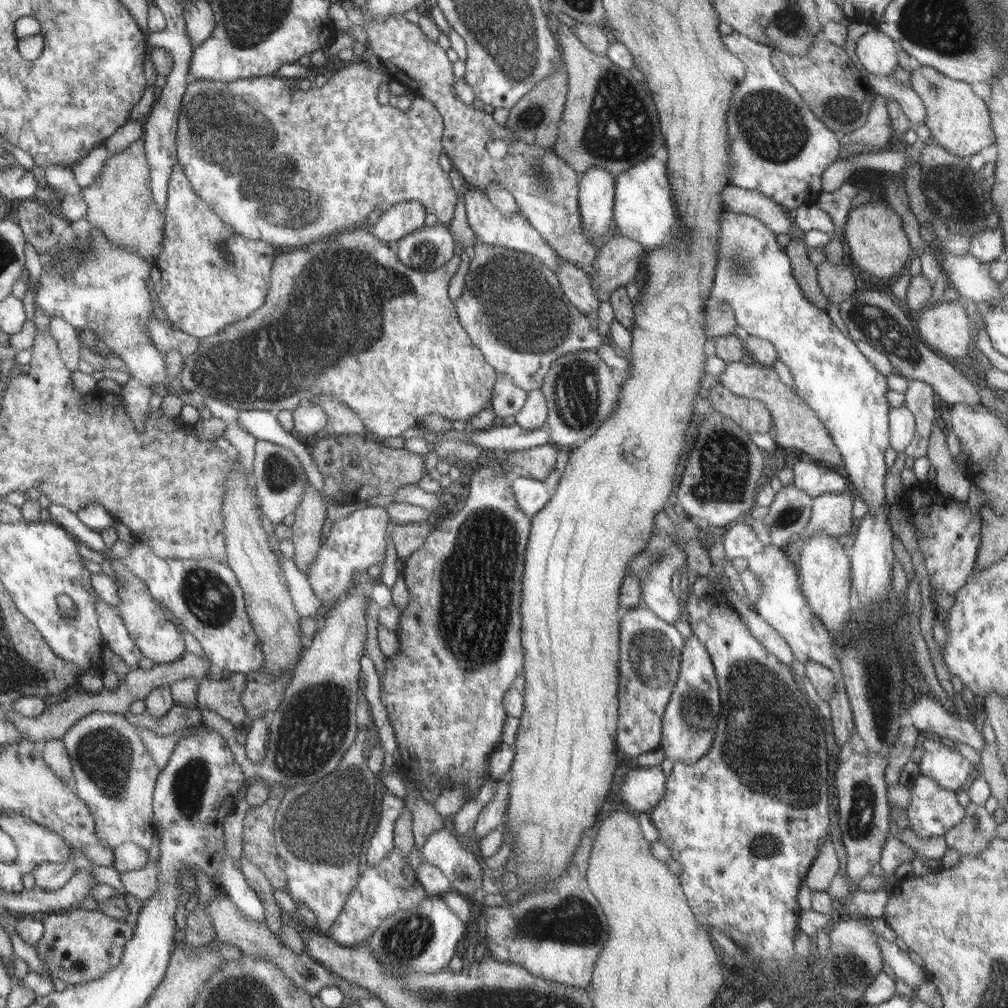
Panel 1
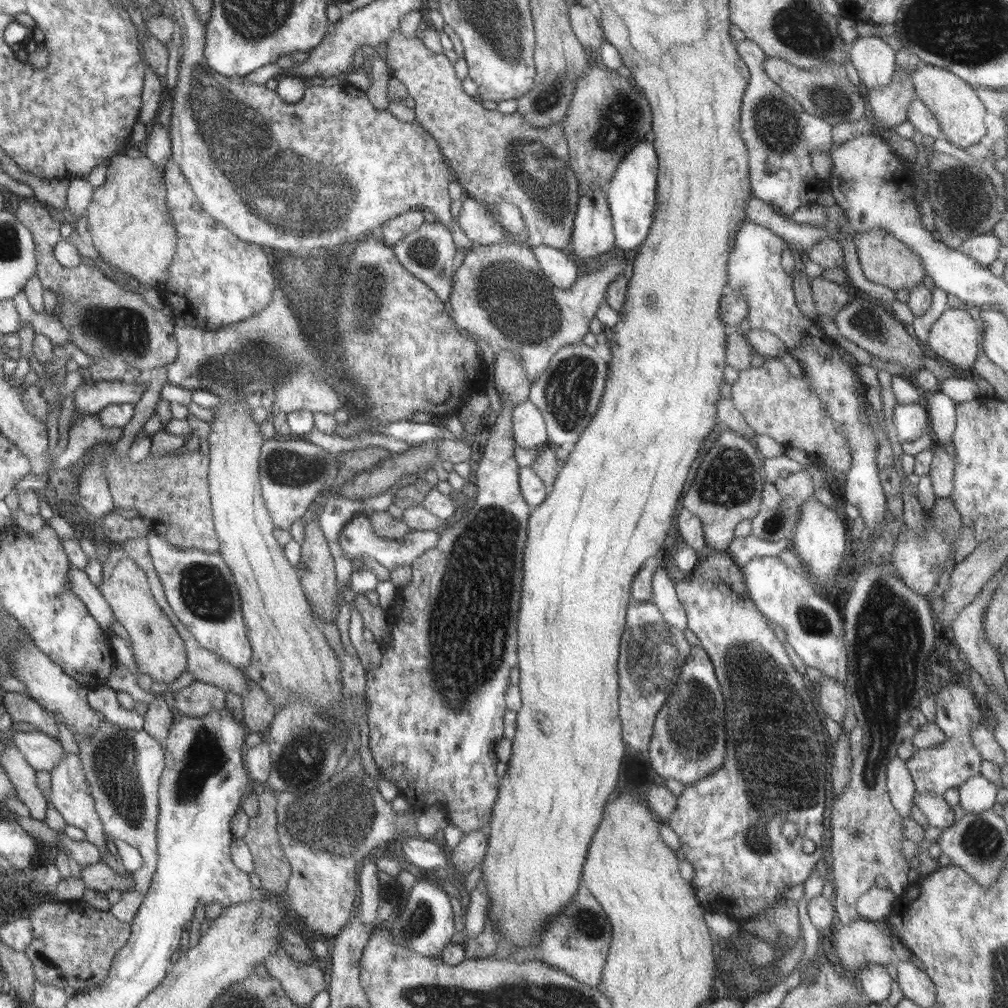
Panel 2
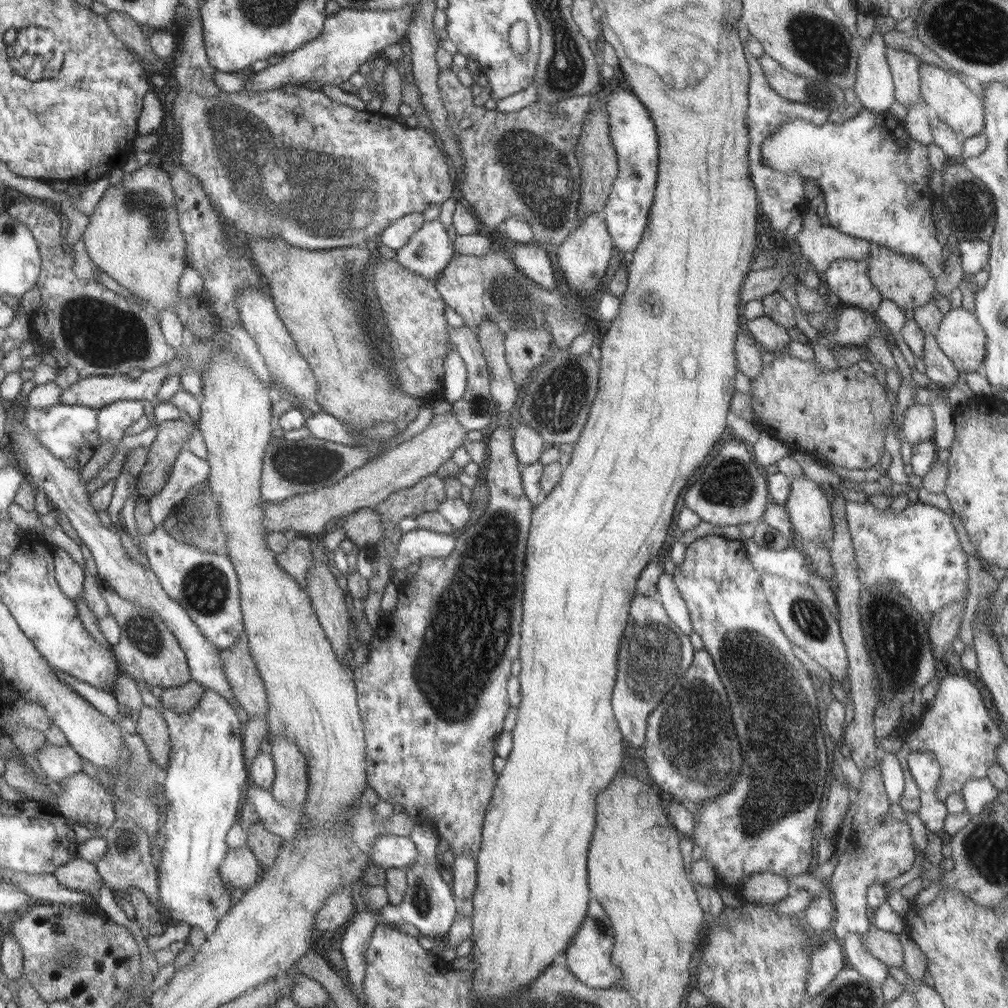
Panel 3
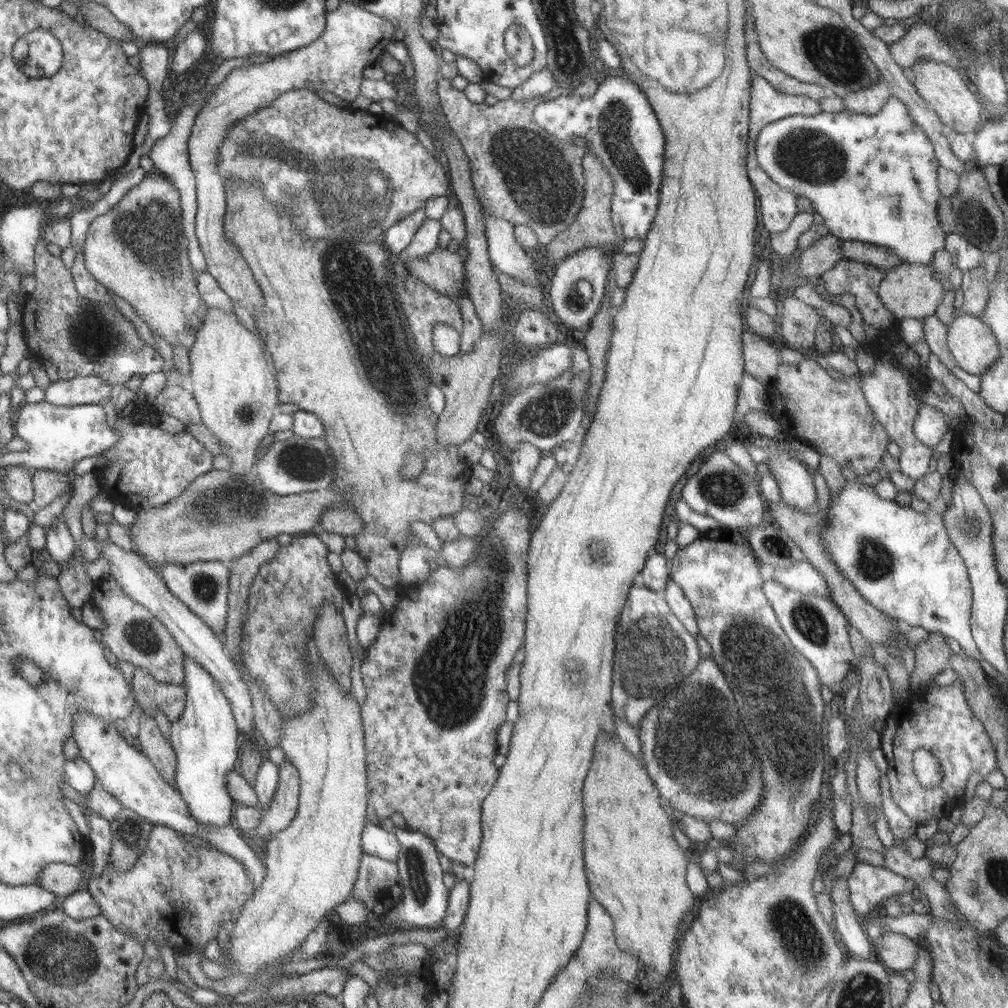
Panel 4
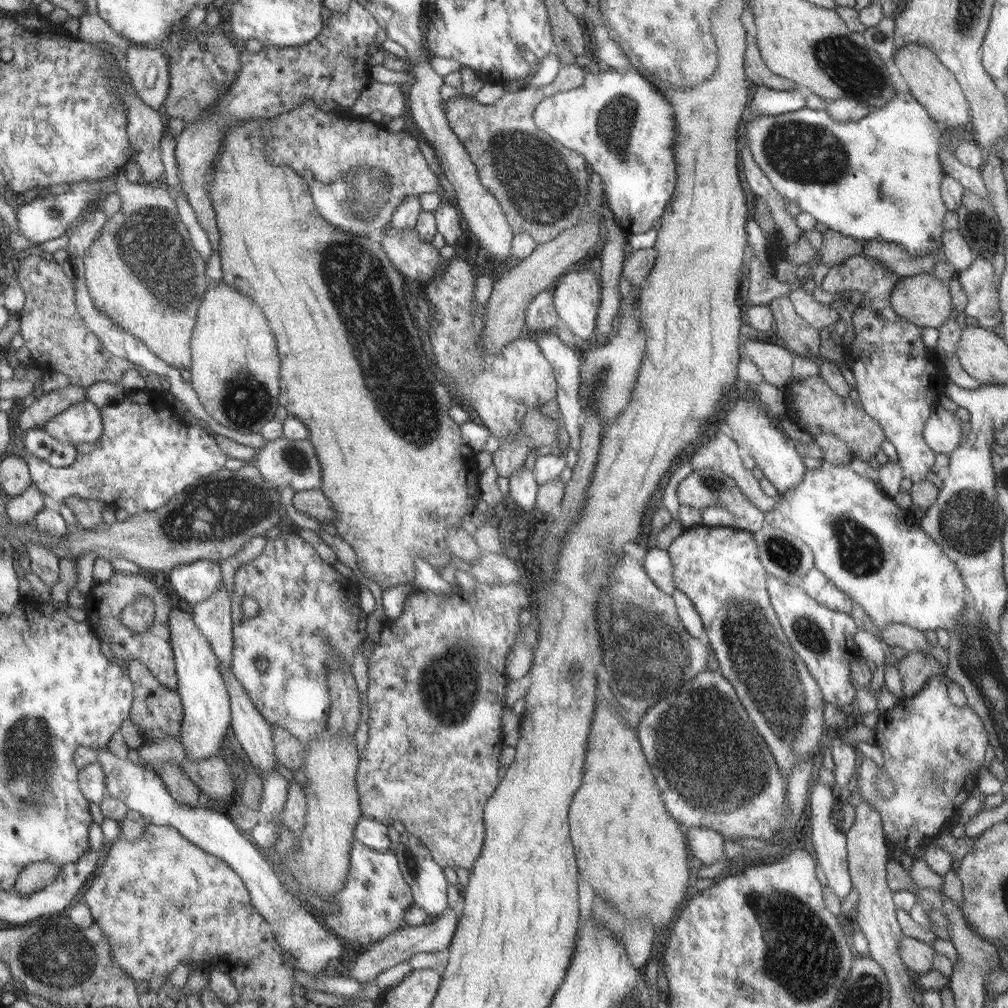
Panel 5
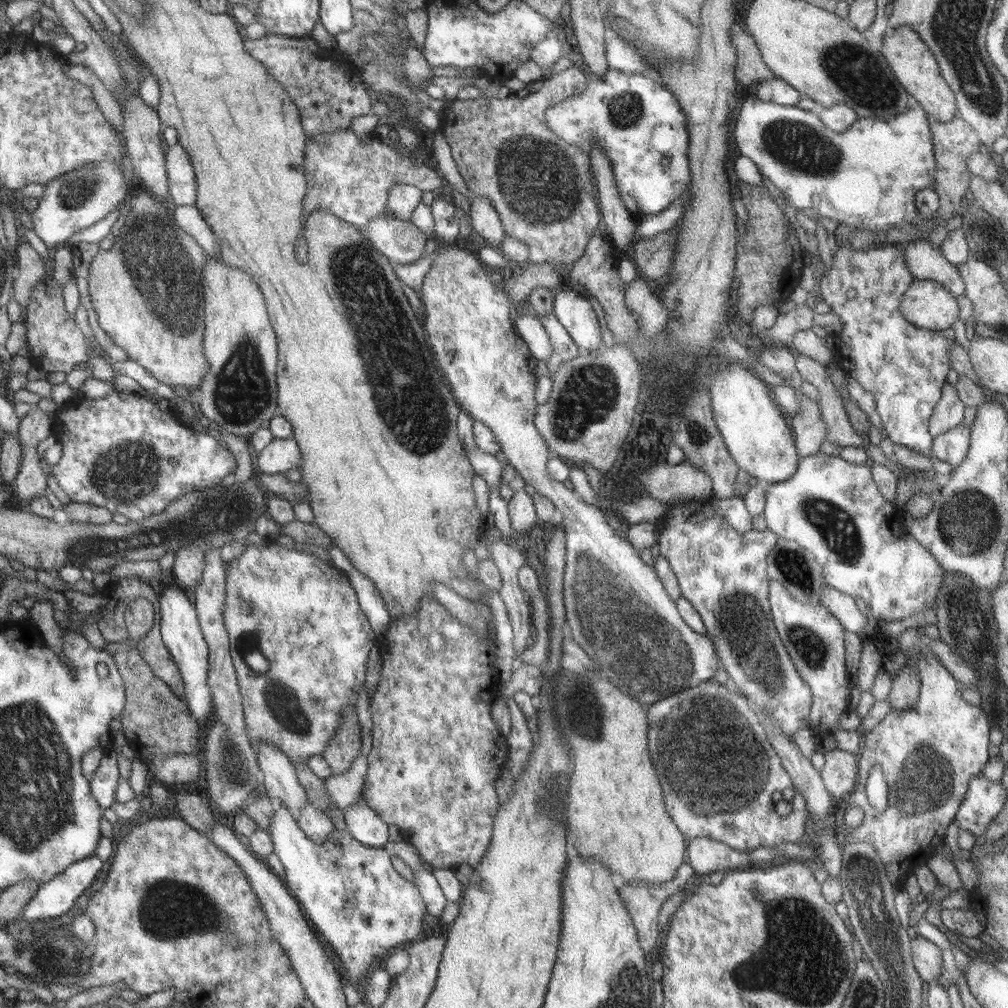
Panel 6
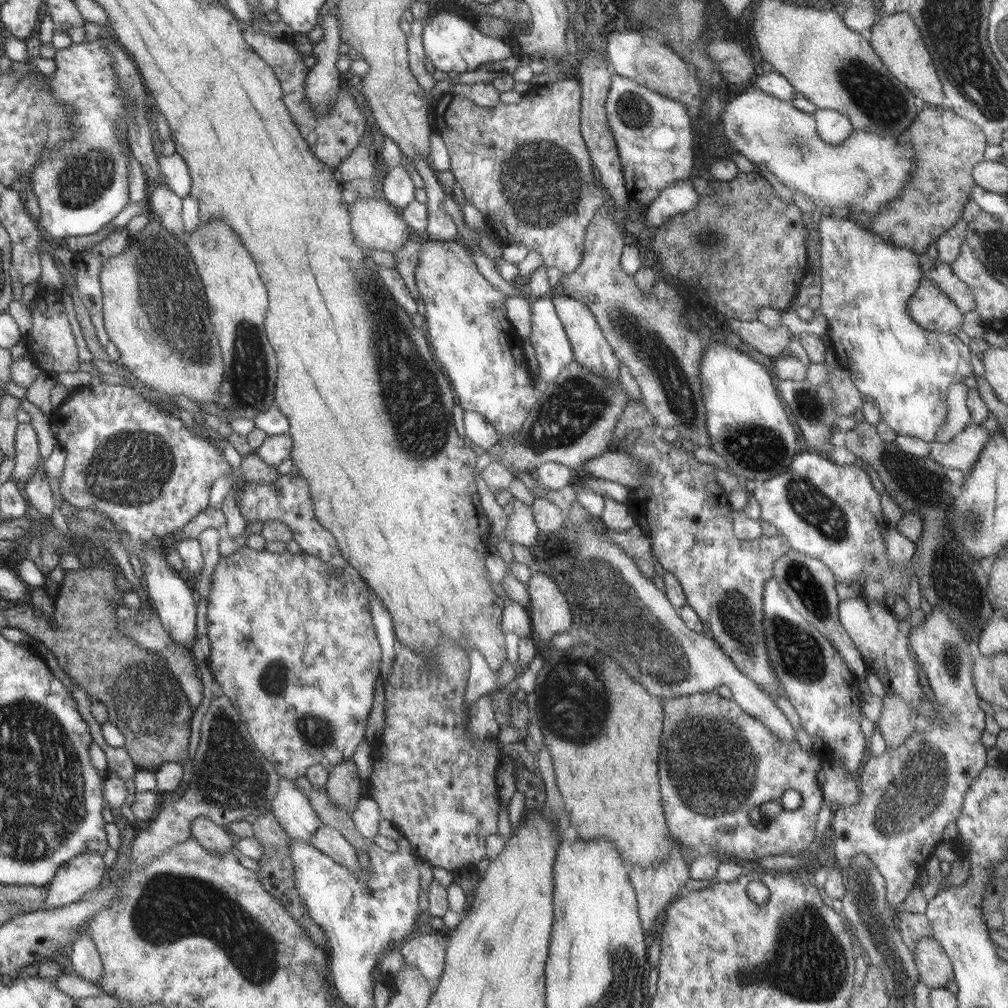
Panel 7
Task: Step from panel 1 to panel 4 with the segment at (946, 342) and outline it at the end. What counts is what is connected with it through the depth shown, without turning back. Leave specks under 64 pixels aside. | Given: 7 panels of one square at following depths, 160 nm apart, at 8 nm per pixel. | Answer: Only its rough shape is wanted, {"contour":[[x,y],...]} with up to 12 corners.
{"contour":[[971,314],[954,317],[947,345],[975,376],[1001,357],[993,330]]}

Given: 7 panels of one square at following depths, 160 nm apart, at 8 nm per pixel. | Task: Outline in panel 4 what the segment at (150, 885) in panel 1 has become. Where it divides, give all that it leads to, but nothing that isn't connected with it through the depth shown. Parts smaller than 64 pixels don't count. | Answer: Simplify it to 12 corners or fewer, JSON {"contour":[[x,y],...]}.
{"contour":[[77,864],[43,866],[37,884],[59,897],[84,887]]}

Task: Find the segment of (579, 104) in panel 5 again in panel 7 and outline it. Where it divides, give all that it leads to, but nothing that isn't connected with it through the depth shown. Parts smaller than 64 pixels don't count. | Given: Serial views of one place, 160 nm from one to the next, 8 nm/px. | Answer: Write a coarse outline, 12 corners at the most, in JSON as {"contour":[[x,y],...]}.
{"contour":[[613,72],[604,104],[630,198],[694,166],[688,110]]}

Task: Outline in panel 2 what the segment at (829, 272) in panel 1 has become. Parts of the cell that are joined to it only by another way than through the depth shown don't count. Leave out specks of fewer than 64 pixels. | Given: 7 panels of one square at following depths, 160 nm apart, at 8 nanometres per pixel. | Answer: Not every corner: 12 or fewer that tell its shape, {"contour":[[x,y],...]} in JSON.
{"contour":[[810,278],[821,316],[834,318],[856,295],[846,284]]}

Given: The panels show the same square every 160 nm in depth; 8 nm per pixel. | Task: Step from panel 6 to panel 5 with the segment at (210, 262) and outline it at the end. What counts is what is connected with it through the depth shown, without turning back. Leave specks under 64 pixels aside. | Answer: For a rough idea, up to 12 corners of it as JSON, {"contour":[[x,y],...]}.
{"contour":[[223,280],[192,338],[191,387],[240,434],[272,421],[281,358],[266,314]]}

